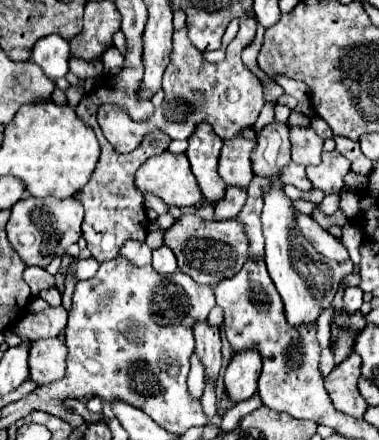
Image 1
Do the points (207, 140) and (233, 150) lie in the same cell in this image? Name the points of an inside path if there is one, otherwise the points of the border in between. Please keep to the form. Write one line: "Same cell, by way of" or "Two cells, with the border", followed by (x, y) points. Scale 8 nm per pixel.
Two cells, with the border (223, 140), (224, 145), (220, 152), (217, 167), (218, 174), (221, 176), (221, 179), (224, 180), (224, 182), (227, 184), (227, 186)

